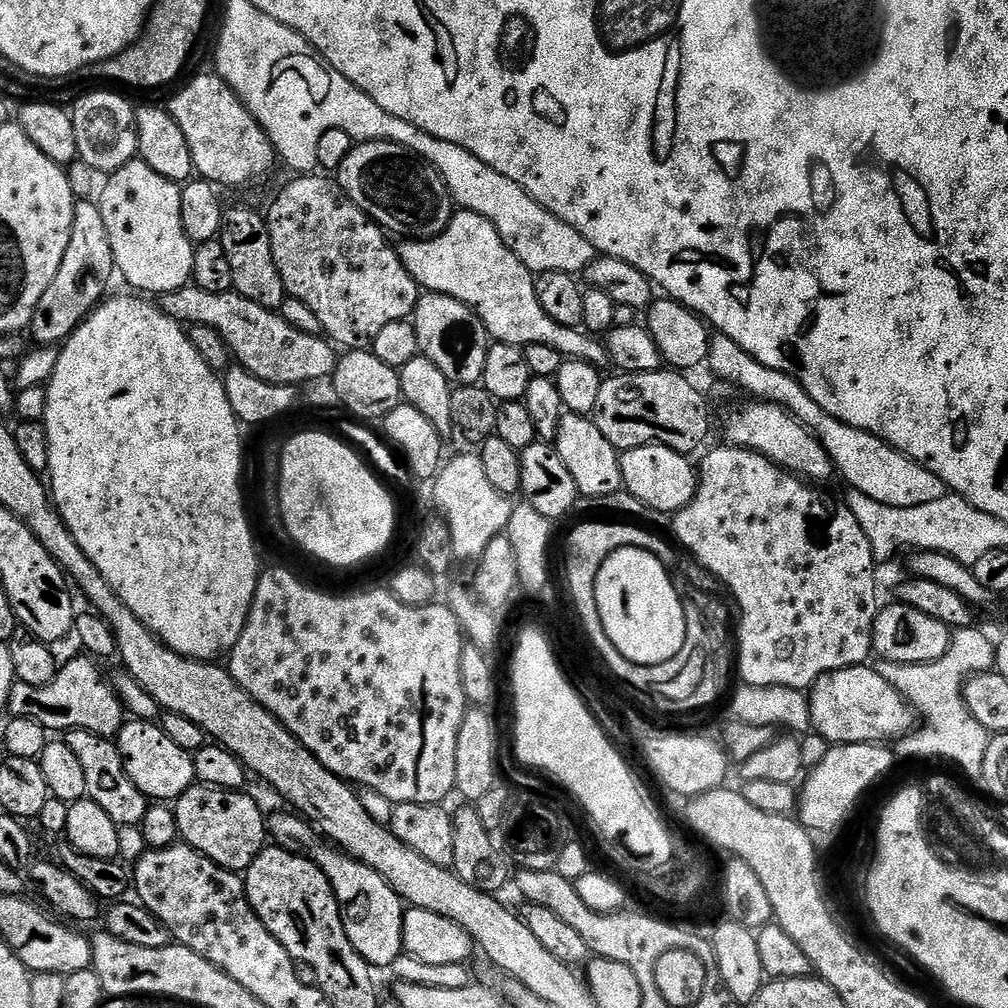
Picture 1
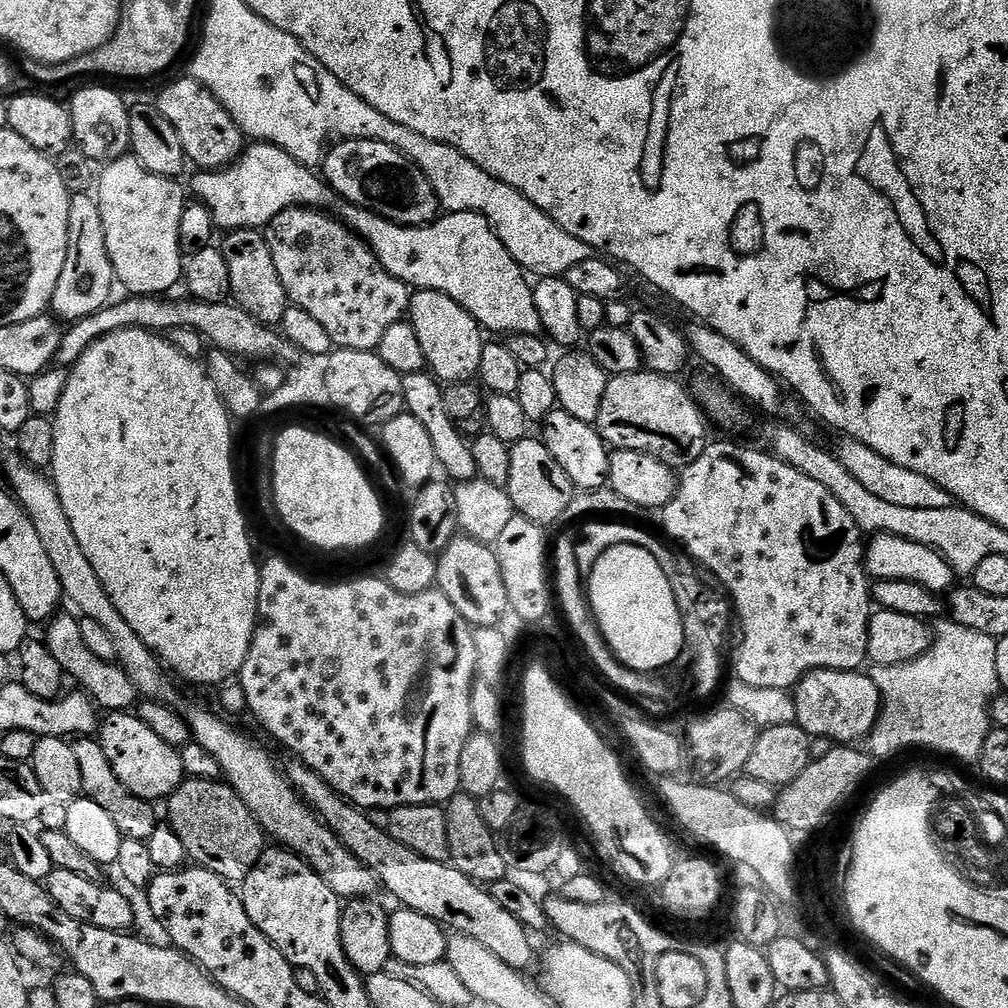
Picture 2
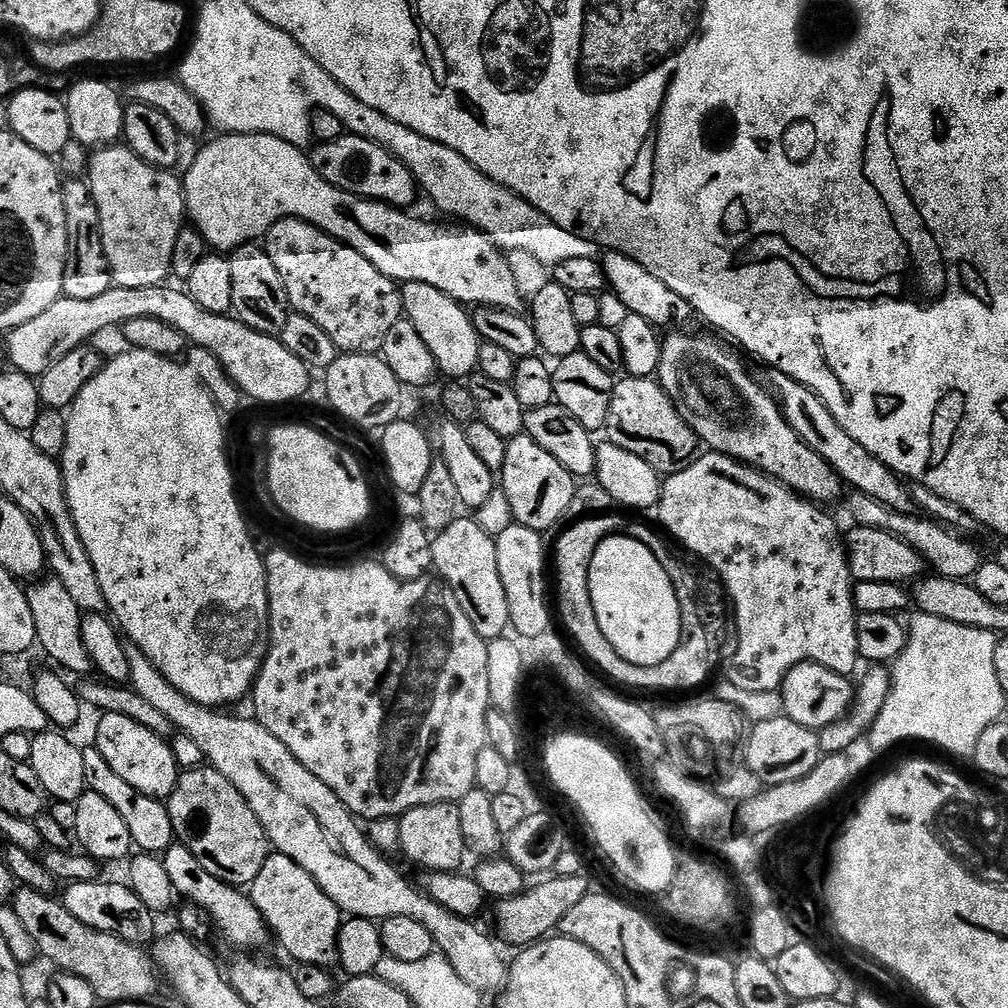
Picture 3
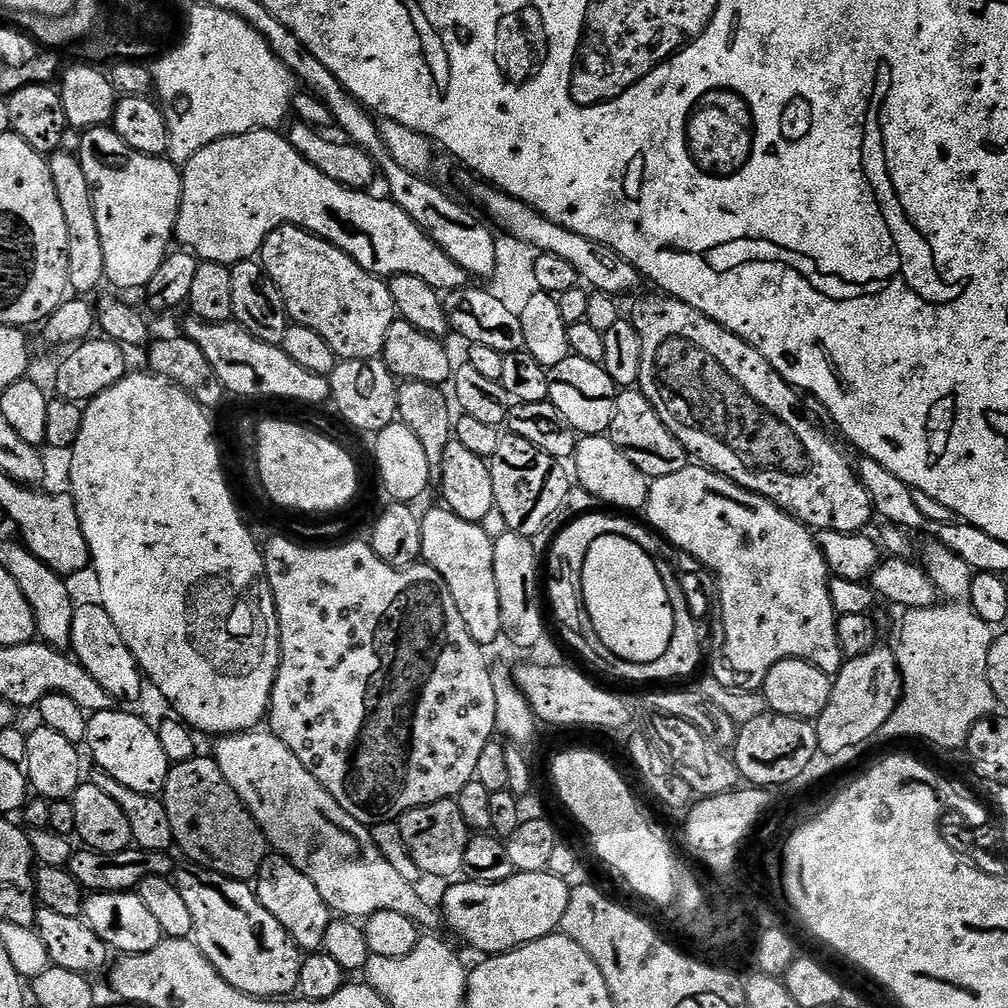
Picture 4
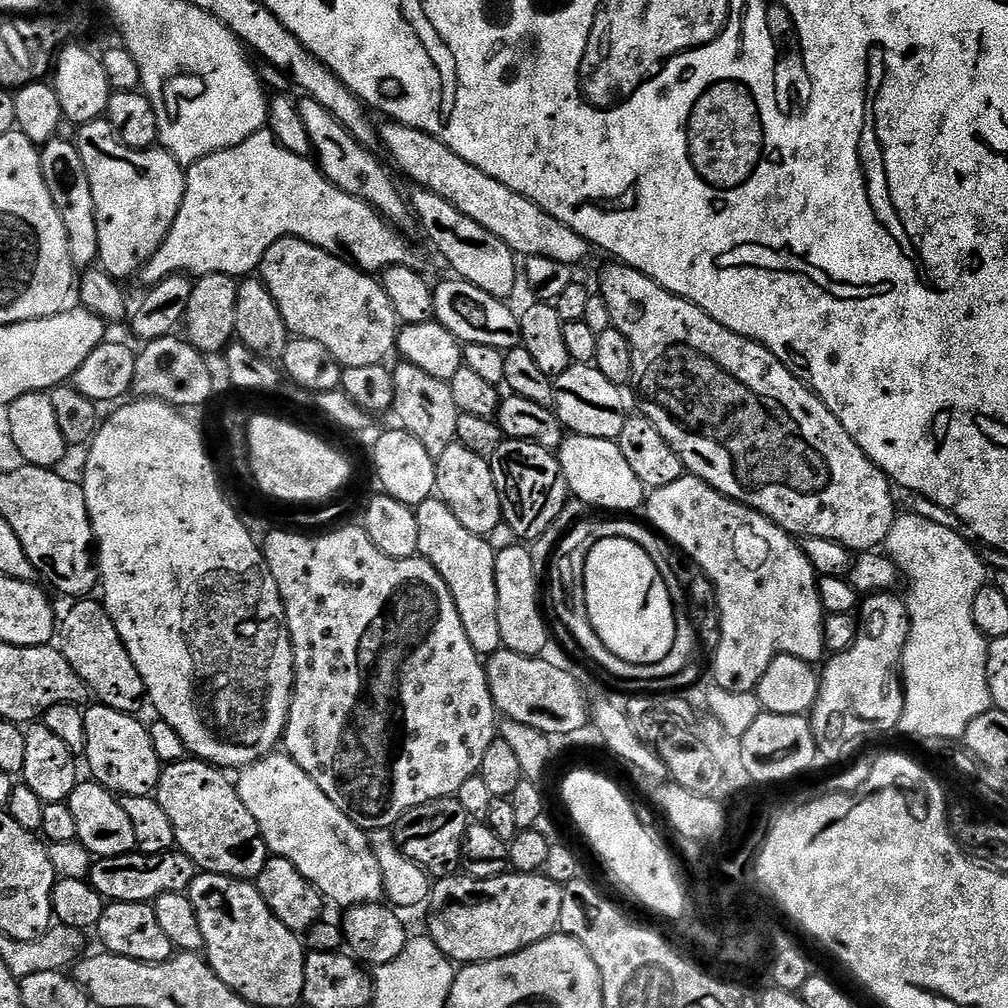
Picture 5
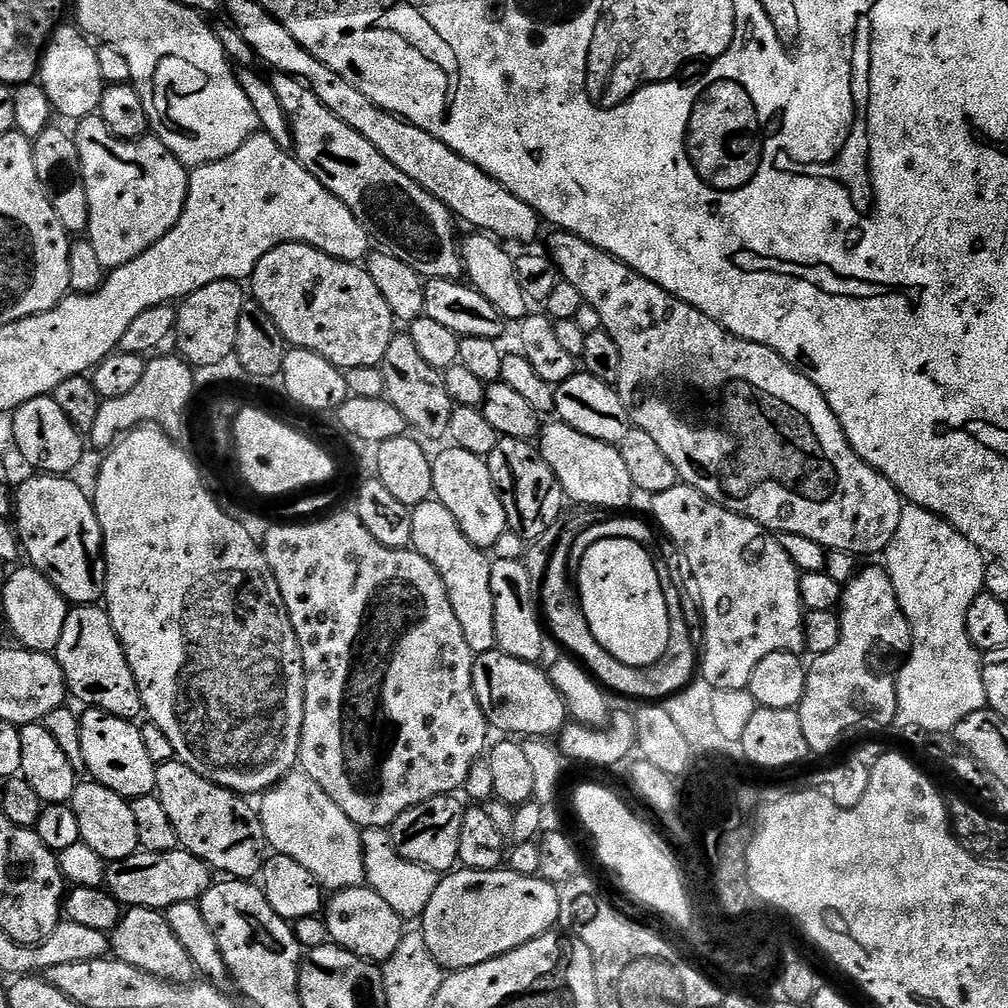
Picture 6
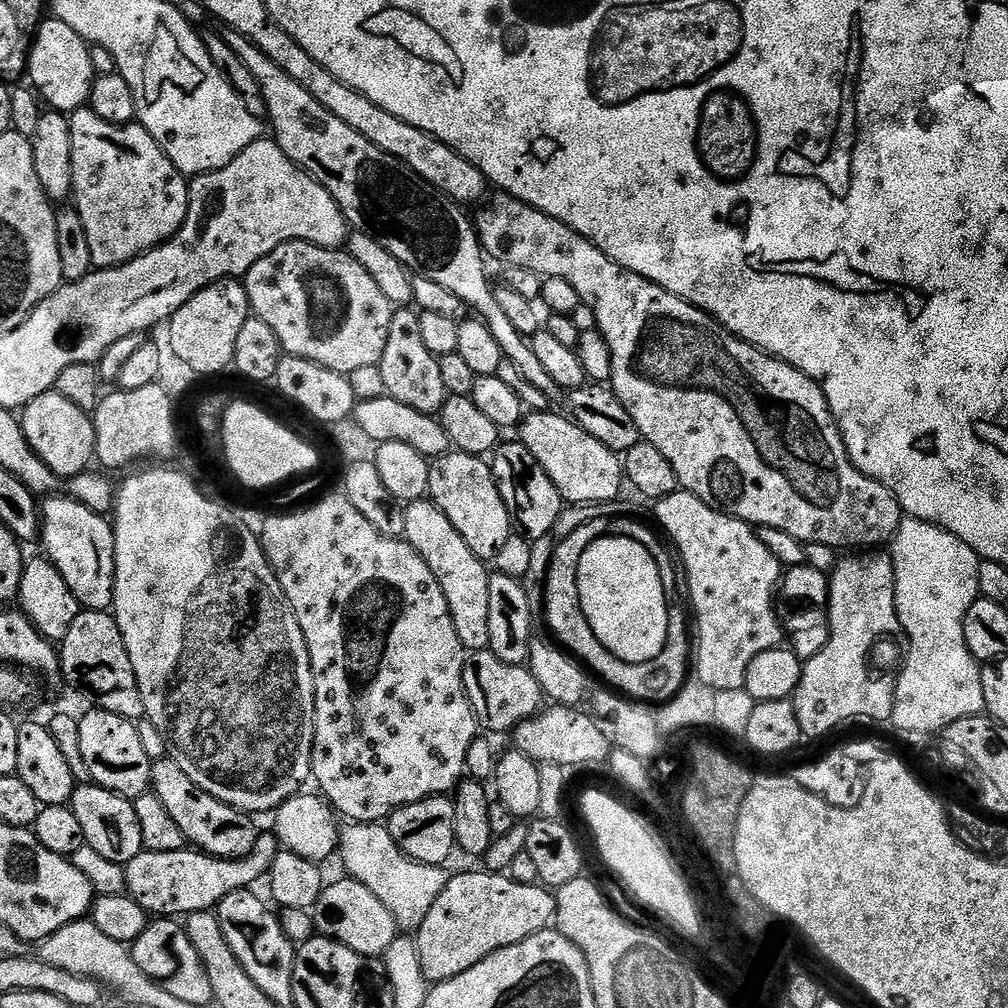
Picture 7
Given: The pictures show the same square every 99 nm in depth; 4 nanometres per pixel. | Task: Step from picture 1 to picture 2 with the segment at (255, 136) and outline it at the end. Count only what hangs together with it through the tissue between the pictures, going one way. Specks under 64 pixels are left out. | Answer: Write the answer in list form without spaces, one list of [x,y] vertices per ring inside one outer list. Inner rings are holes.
[[[185,78],[168,84],[154,100],[162,118],[170,121],[170,126],[182,134],[182,150],[189,161],[197,164],[200,170],[226,168],[240,157],[246,147],[246,137],[241,128],[230,118],[230,114],[196,80]]]

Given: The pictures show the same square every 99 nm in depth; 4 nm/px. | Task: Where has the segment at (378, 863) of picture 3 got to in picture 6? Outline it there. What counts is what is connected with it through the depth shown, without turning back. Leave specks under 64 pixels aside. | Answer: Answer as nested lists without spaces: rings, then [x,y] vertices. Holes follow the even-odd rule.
[[[293,770],[277,779],[258,804],[264,839],[273,853],[294,858],[306,866],[310,874],[325,890],[355,888],[364,880],[364,851],[360,841],[362,832],[338,806],[303,771]]]

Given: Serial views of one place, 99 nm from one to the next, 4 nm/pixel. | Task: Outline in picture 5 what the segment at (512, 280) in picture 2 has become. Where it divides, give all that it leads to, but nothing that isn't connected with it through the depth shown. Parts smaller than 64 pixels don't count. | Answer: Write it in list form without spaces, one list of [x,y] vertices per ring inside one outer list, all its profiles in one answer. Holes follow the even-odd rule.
[[[261,130],[238,146],[210,154],[197,164],[187,165],[178,218],[174,218],[174,226],[170,226],[162,246],[158,246],[154,255],[144,263],[142,277],[148,286],[173,274],[187,274],[193,278],[226,274],[244,278],[259,269],[260,260],[271,244],[287,236],[304,240],[332,256],[339,256],[369,274],[379,274],[399,264],[408,268],[416,268],[418,264],[415,250],[404,241],[407,239],[398,234],[396,228],[368,201],[346,194],[330,183],[309,157],[290,154],[290,150],[273,138],[271,131]]]

